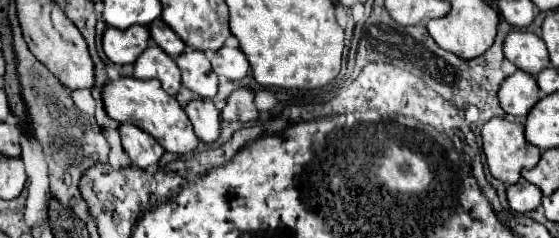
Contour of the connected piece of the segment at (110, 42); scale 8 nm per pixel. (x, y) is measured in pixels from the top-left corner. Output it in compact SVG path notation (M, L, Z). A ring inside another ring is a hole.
M108 26L102 38L104 54L114 64L134 64L134 60L144 52L148 44L150 44L150 32L146 26L132 26L126 30Z

